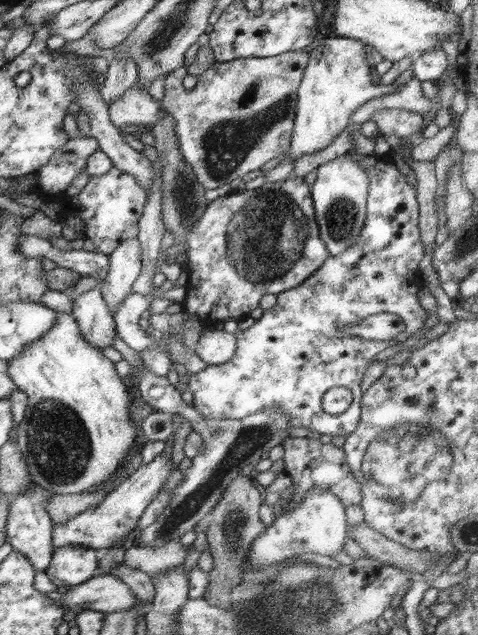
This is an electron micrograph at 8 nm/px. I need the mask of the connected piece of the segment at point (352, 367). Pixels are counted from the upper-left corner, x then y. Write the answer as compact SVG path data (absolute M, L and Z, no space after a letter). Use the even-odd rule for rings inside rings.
M372 156L367 159L362 159L358 161L360 163L360 169L364 169L364 173L368 175L368 180L370 181L370 186L368 187L368 198L367 198L367 215L365 218L365 223L361 229L360 235L354 240L354 243L348 249L345 249L339 256L328 256L324 260L324 265L320 265L320 269L316 273L312 273L312 276L308 277L308 280L302 281L302 285L296 285L296 288L288 289L277 295L276 305L270 309L263 311L263 316L258 318L249 329L244 329L238 331L235 335L237 339L237 350L235 351L234 357L228 360L228 363L223 363L222 365L209 365L206 366L202 371L189 374L188 379L188 390L192 391L194 399L192 401L192 407L196 409L196 412L200 412L204 416L204 420L240 420L244 417L254 415L254 413L262 413L262 411L282 411L284 415L288 415L290 419L290 425L293 427L310 427L312 431L317 432L321 435L342 435L349 436L353 430L355 430L360 423L361 415L361 395L362 389L360 388L361 379L364 377L364 372L369 366L370 362L384 349L392 347L397 343L401 343L408 339L408 337L414 335L419 330L423 329L424 322L427 319L427 313L420 306L418 302L417 294L422 287L426 284L420 277L418 273L418 268L424 262L424 244L420 239L420 230L418 228L419 223L419 204L416 200L416 190L408 185L408 179L403 175L395 163L386 158L380 156ZM376 314L394 314L397 315L404 323L405 328L402 333L399 333L394 341L390 342L377 342L374 340L367 340L360 336L343 336L339 333L339 325L345 325L348 323L357 323L357 321L362 321L370 315ZM332 387L346 387L350 389L353 395L353 401L347 412L341 415L329 415L322 408L322 395L326 393Z

